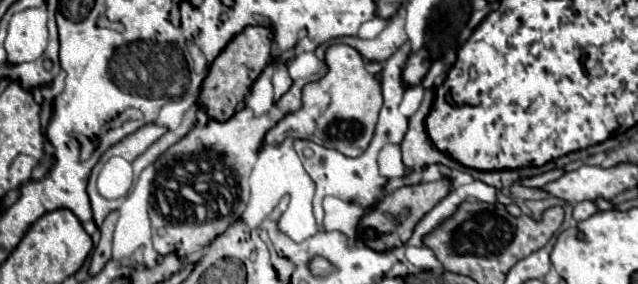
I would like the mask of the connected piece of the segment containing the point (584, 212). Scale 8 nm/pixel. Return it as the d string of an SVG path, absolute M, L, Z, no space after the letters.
M580 202L574 206L574 220L582 222L582 220L594 216L596 212L598 212L598 206L594 202Z

